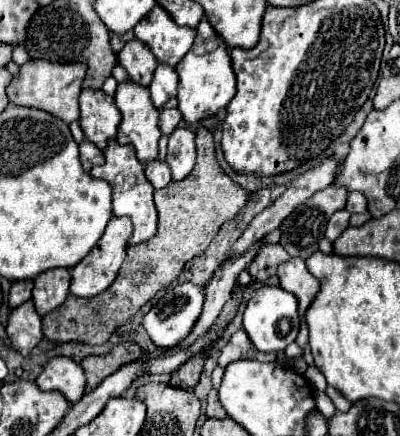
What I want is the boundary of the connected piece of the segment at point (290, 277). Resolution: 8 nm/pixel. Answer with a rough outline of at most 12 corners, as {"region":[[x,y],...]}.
{"region":[[291,258],[277,270],[281,288],[299,302],[297,344],[307,344],[305,310],[319,292],[305,260]]}

